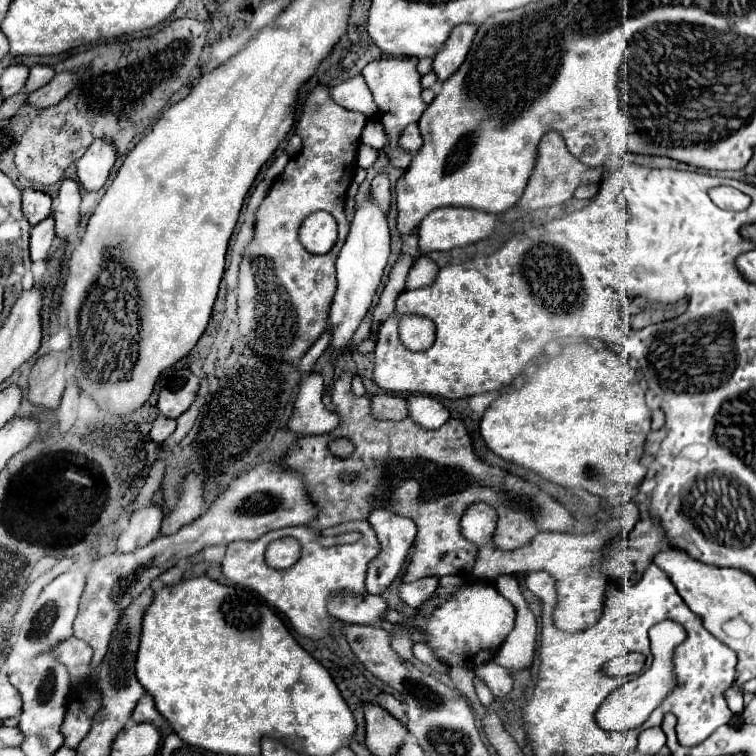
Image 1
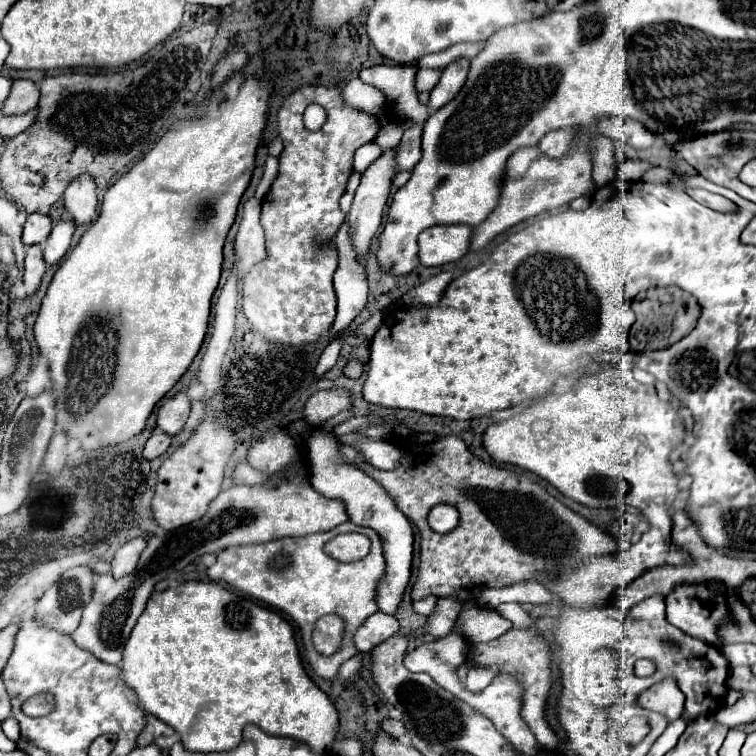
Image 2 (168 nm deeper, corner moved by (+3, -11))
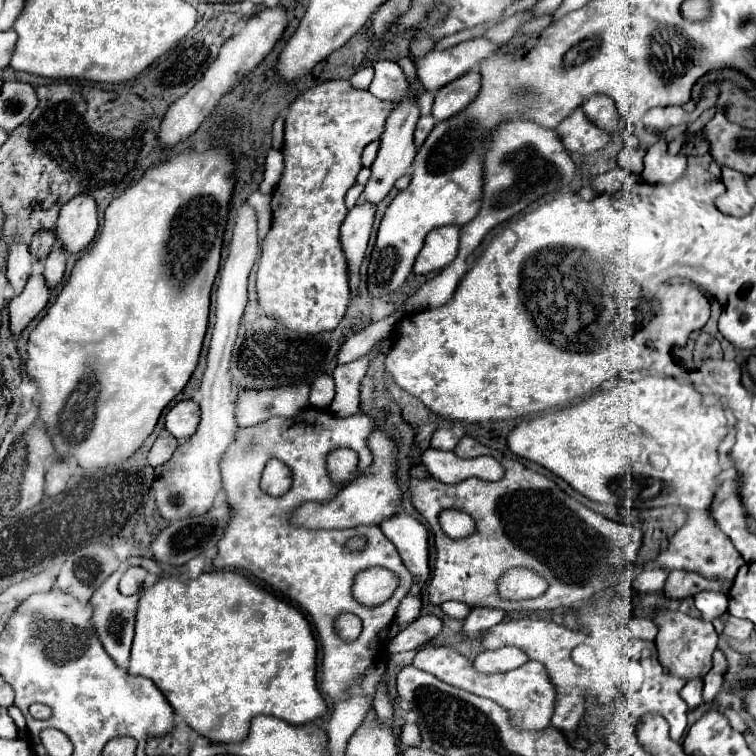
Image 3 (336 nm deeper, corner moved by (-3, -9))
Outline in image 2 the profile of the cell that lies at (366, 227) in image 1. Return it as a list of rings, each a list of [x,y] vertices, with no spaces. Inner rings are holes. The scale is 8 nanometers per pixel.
[[[388,149],[388,151],[384,151],[384,153],[362,173],[362,181],[360,181],[360,185],[358,185],[358,189],[356,189],[356,195],[354,195],[354,201],[352,201],[352,209],[350,209],[350,213],[348,213],[348,223],[350,223],[350,235],[352,235],[352,239],[354,239],[354,245],[356,245],[356,251],[358,251],[362,263],[366,263],[366,253],[368,253],[370,241],[372,241],[372,237],[376,235],[376,231],[378,231],[378,227],[380,227],[382,211],[384,211],[386,201],[388,201],[394,175],[396,175],[396,149]]]

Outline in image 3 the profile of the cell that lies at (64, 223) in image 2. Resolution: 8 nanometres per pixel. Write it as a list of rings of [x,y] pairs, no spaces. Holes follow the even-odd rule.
[[[56,243],[56,247],[50,251],[50,257],[44,261],[44,277],[50,289],[62,283],[64,269],[66,269],[66,249],[62,249],[62,243]]]

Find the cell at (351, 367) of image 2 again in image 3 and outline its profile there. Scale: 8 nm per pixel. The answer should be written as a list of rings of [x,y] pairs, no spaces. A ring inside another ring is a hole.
[[[379,341],[370,353],[345,365],[338,365],[332,374],[335,382],[335,397],[330,411],[341,418],[352,416],[359,412],[359,387],[366,375],[369,363],[381,353]]]

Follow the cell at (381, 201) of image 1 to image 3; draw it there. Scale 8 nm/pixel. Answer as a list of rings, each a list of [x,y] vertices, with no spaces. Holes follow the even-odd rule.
[[[432,115],[420,117],[420,121],[416,125],[416,131],[414,131],[414,145],[416,145],[416,149],[422,147],[422,143],[426,141],[426,137],[430,135],[430,131],[432,131],[434,125],[436,125],[436,119]]]

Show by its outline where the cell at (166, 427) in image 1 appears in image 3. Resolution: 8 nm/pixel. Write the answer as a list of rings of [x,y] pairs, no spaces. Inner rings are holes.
[[[162,431],[162,433],[158,435],[158,439],[154,441],[150,453],[148,453],[148,463],[150,463],[152,467],[166,463],[166,461],[172,457],[172,453],[174,453],[176,447],[178,447],[178,441],[176,441],[168,431]]]

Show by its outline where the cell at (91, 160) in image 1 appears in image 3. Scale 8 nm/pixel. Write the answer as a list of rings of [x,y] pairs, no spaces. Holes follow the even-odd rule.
[[[90,195],[72,197],[66,205],[62,205],[56,235],[66,251],[70,253],[82,251],[94,239],[96,231],[98,231],[96,201]]]

